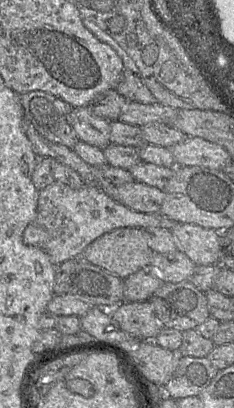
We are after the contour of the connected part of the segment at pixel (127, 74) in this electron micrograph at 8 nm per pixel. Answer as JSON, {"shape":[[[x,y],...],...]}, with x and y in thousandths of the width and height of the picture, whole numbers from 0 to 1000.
{"shape":[[[355,47],[350,56],[415,96],[466,110],[521,147],[526,176],[521,191],[496,213],[500,225],[551,248],[585,248],[615,255],[671,250],[641,221],[615,206],[573,150],[509,108],[393,51]]]}

